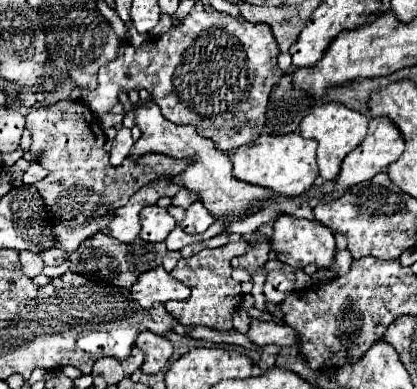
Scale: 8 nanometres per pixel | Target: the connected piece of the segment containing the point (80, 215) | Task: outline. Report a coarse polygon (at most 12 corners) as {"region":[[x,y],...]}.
{"region":[[81,99],[31,109],[27,129],[55,197],[67,255],[107,231],[137,189],[189,159],[147,153],[113,167]]}

